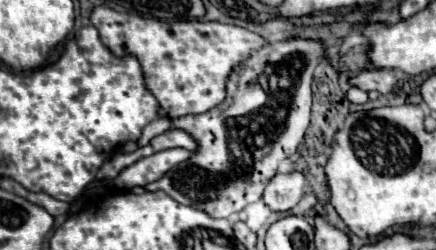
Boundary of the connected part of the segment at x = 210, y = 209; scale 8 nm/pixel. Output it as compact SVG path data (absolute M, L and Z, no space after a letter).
M312 38L264 44L258 54L236 68L238 90L226 110L212 108L204 114L172 120L176 128L184 128L196 136L200 152L144 188L148 192L162 190L176 202L196 206L212 218L228 218L244 206L258 202L266 184L276 176L278 164L290 158L304 138L310 122L312 74L324 54L326 46Z

